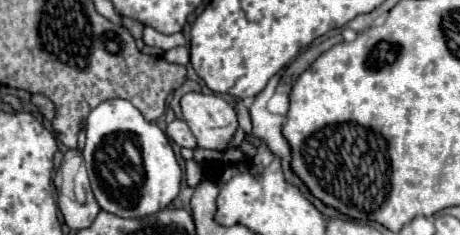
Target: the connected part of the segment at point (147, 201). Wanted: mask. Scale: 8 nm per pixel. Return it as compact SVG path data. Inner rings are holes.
M108 99L108 101L100 103L88 115L88 119L86 119L86 145L84 145L82 153L84 153L84 159L86 159L86 169L88 169L88 177L90 177L96 201L108 213L114 213L114 215L120 215L120 217L152 215L152 213L160 211L160 207L168 207L180 191L182 171L178 167L176 155L170 147L170 141L168 141L166 133L156 123L146 121L144 115L126 99ZM118 131L132 135L132 141L136 141L138 147L140 147L144 183L140 187L140 197L136 197L136 201L130 201L130 197L114 197L114 187L110 187L110 183L106 181L106 173L110 173L110 171L104 165L104 161L98 159L98 157L116 155L114 135Z

